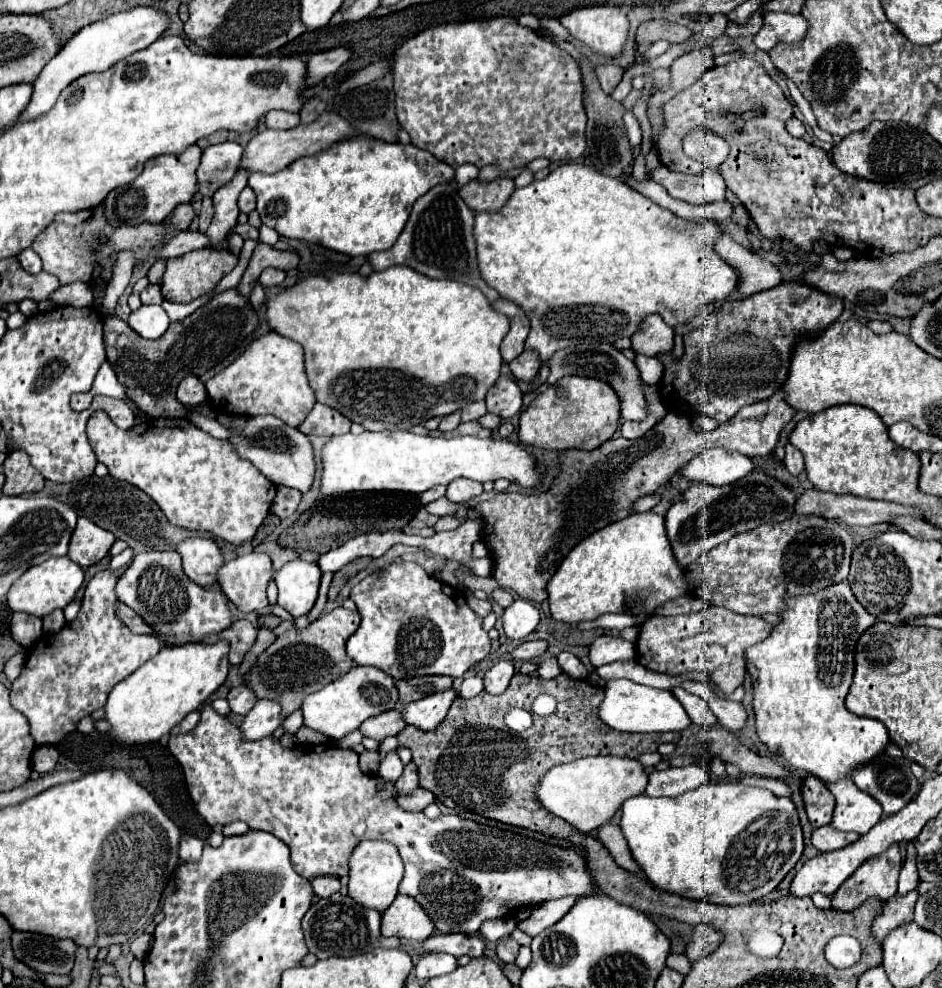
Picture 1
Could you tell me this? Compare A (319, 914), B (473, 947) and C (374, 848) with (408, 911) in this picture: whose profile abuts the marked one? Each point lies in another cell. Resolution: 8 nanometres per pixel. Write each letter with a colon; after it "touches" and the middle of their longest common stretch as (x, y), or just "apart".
A: touches (385, 935)
B: touches (426, 938)
C: touches (390, 904)

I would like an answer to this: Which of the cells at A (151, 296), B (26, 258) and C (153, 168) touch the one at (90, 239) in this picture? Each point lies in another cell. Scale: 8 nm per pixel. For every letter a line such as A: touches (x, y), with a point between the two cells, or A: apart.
A: apart
B: touches (38, 255)
C: touches (128, 224)

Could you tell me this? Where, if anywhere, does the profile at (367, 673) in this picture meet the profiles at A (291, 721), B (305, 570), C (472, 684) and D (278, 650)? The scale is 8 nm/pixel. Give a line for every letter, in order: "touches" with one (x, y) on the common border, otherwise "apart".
A: touches (302, 716)
B: apart
C: apart
D: touches (325, 685)

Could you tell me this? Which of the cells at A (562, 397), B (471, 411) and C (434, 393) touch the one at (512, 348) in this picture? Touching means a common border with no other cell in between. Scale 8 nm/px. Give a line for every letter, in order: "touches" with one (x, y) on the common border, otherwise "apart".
A: apart
B: apart
C: touches (508, 330)

